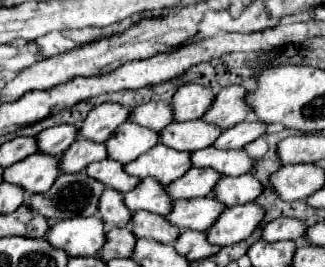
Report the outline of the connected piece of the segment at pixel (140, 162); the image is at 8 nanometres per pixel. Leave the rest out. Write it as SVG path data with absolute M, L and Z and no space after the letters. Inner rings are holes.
M157 144L137 160L125 166L125 170L131 176L137 178L157 178L161 184L171 184L173 180L179 180L193 164L189 162L189 152L177 152L173 148L165 148L163 144Z

